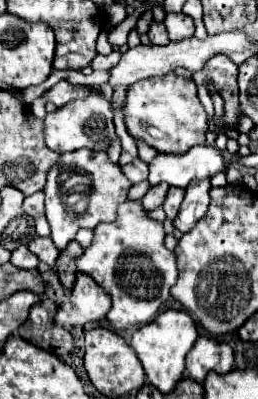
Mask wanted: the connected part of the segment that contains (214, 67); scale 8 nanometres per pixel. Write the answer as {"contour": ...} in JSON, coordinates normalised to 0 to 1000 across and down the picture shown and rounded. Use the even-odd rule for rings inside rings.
{"contour":[[[826,140],[779,180],[748,185],[756,211],[802,211],[818,201],[849,236],[872,251],[872,296],[864,306],[833,301],[841,316],[911,316],[926,286],[926,221],[919,221],[919,160],[903,160],[880,140]]]}

